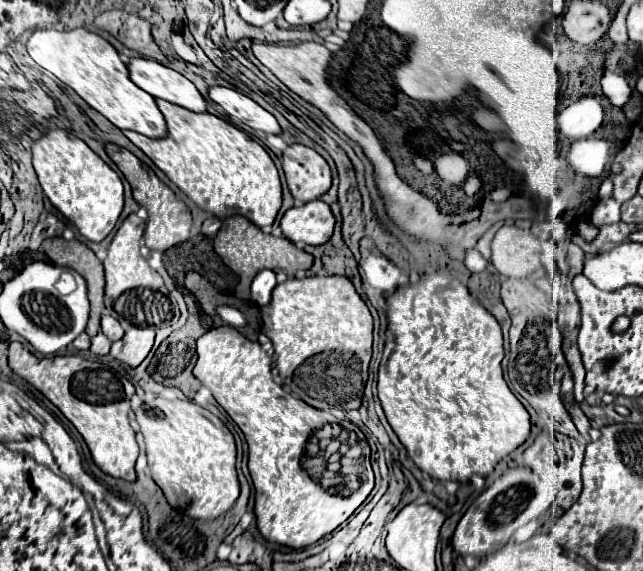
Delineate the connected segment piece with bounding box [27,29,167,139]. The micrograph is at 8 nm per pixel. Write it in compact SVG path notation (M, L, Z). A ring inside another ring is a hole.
M41 29L31 35L27 51L37 65L41 65L45 71L53 73L57 79L69 85L93 109L105 115L115 127L131 129L151 139L161 139L167 135L167 123L155 99L129 79L127 65L119 59L119 53L113 49L113 45L107 43L103 37L87 29Z

